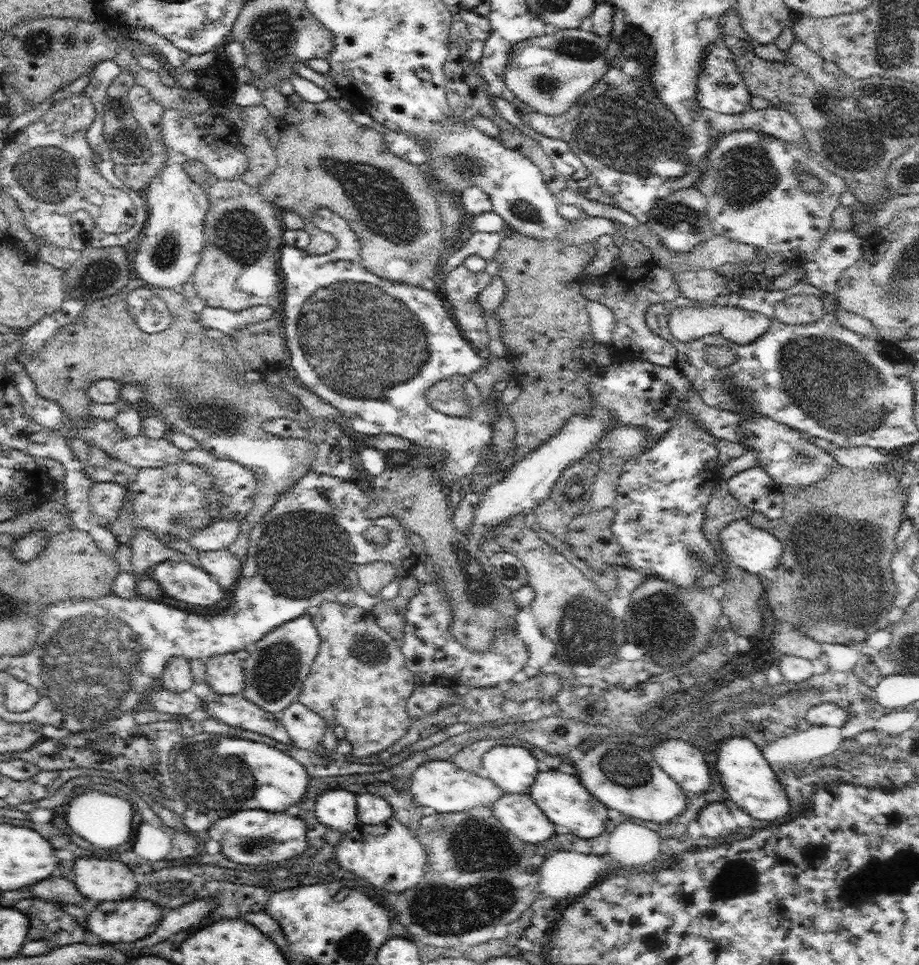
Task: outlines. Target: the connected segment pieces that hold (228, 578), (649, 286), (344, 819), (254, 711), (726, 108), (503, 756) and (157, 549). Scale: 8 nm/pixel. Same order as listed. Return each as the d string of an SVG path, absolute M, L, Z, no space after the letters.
M229 549L198 550L198 567L203 568L223 589L229 589L241 576L242 558Z
M652 261L644 263L642 266L638 266L638 268L632 268L632 270L623 268L616 262L612 272L608 272L598 283L604 289L604 302L602 304L614 314L614 330L612 331L612 338L610 343L608 343L608 347L612 351L615 363L642 359L658 366L674 366L677 357L676 346L670 342L665 342L662 337L656 336L655 332L648 327L645 320L648 307L651 304L673 304L677 298L683 295L678 282L672 276L672 272L666 270L666 268L659 267Z
M325 790L315 804L318 820L326 826L350 832L359 825L357 815L357 793L352 790Z
M208 686L205 710L212 716L212 720L214 718L229 726L252 730L284 744L294 744L281 719L245 698L238 698L234 694L218 694Z
M718 40L716 44L710 44L706 56L703 58L701 75L697 78L697 101L704 107L707 113L736 114L746 112L750 107L751 94L747 84L742 78L734 57L725 42Z
M496 746L484 754L483 775L505 793L528 793L541 769L538 759L522 746Z
M138 527L131 540L133 572L142 577L148 567L168 561L173 556L173 550L146 527Z

